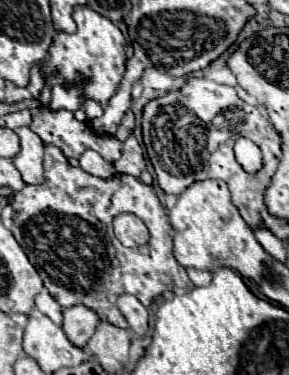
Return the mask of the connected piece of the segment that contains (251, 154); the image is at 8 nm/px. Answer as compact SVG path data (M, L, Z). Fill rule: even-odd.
M243 137L237 139L237 143L235 143L235 157L243 165L243 169L249 171L249 173L255 173L261 167L261 151L249 139L243 139Z

